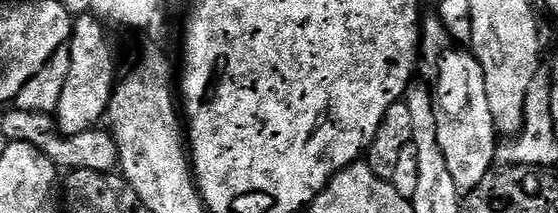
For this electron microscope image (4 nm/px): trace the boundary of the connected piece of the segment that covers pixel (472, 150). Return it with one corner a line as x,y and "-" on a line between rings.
426,18
421,29
420,50
429,55
442,54
437,59
437,87
435,83
439,149
443,149
443,157
447,157
447,170
455,180
457,190
468,193
481,184
489,171
494,170
499,136
491,117
491,104
487,101
487,81
483,77
479,61
465,49
445,51
449,46
449,30
440,18

